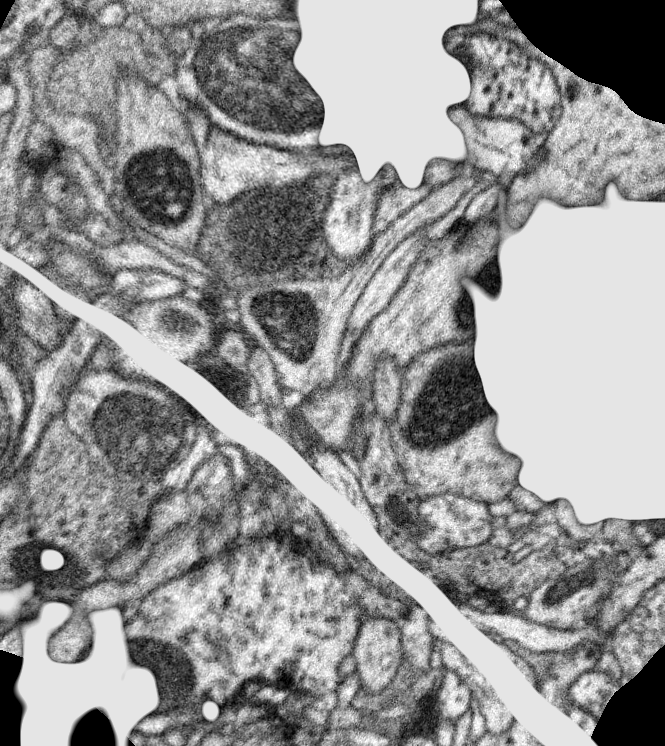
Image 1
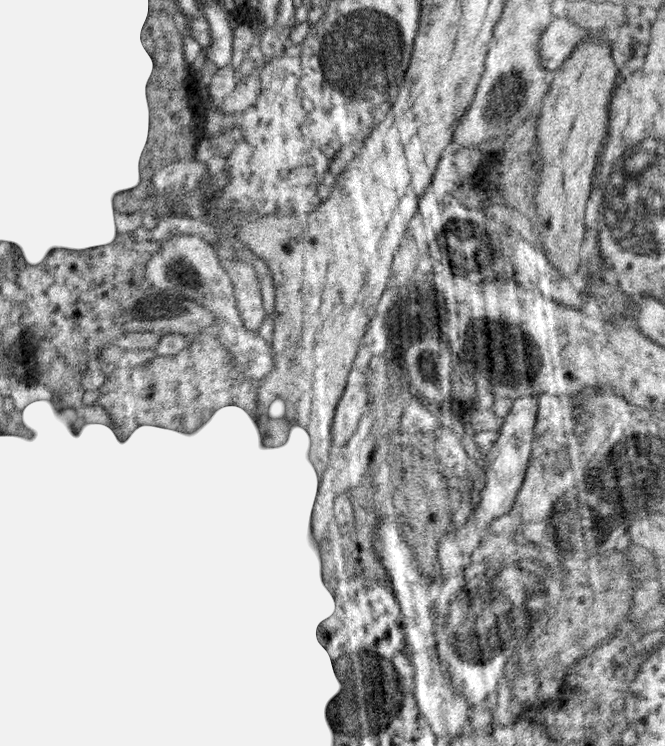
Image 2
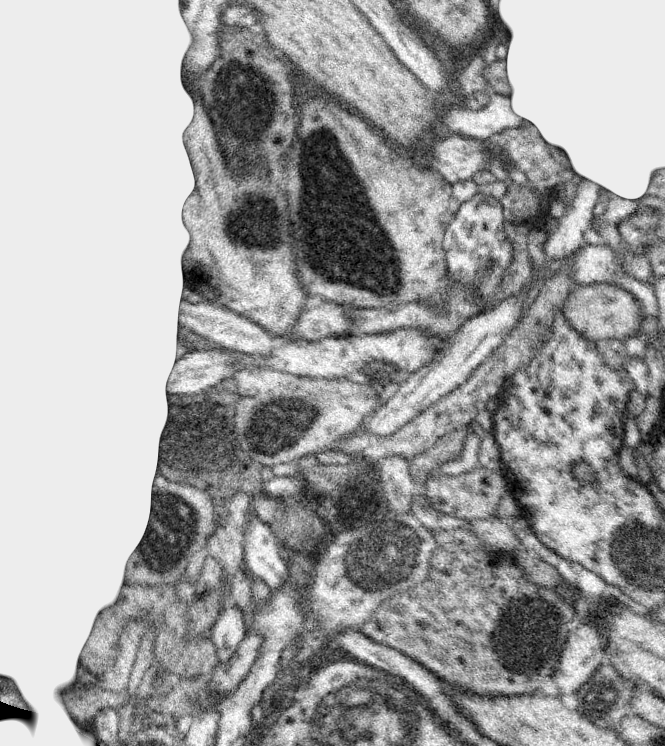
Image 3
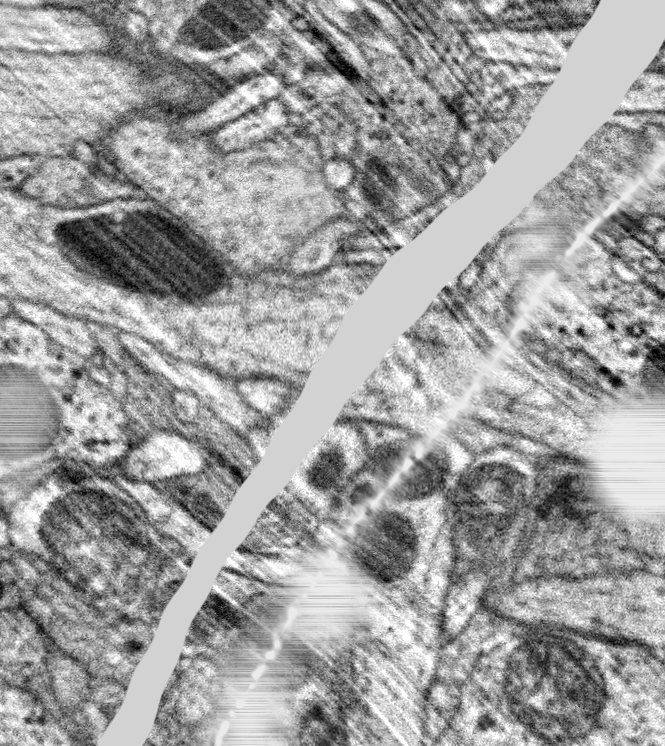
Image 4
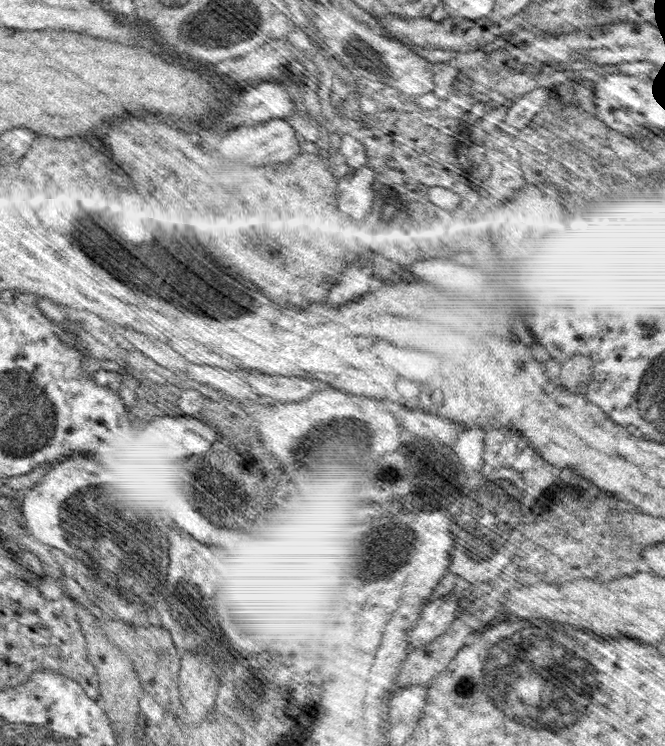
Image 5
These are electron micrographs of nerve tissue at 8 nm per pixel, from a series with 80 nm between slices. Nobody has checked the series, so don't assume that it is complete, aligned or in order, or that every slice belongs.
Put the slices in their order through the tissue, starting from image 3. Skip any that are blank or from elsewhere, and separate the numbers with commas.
3, 1, 5, 4, 2

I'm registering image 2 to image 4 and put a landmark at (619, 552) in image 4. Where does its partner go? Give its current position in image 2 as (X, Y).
(526, 124)

